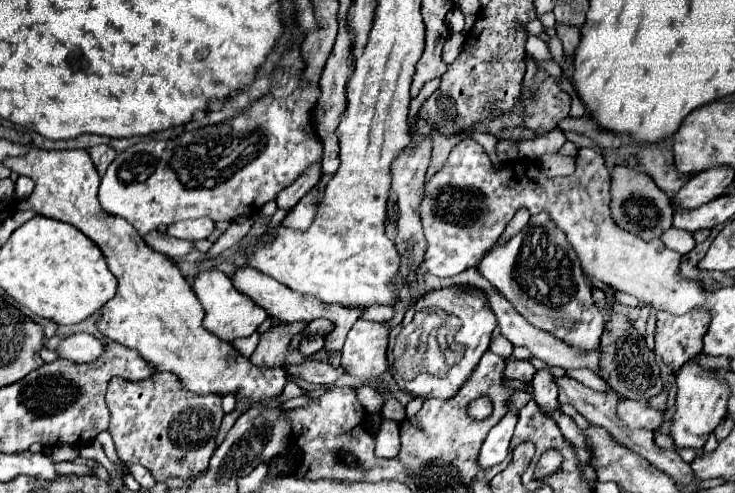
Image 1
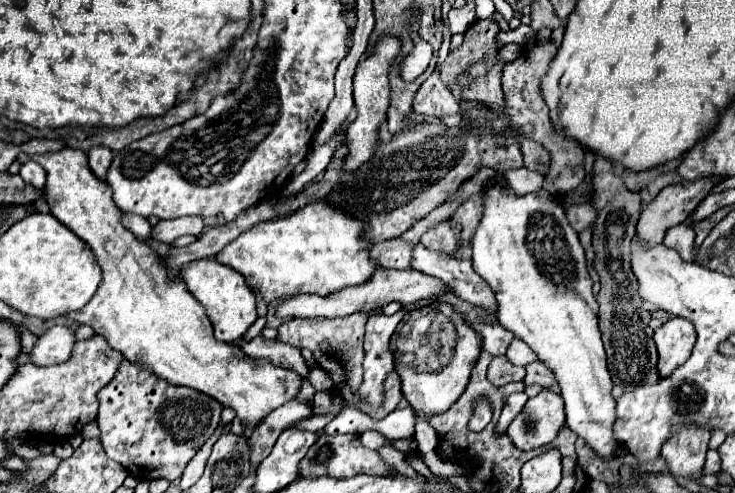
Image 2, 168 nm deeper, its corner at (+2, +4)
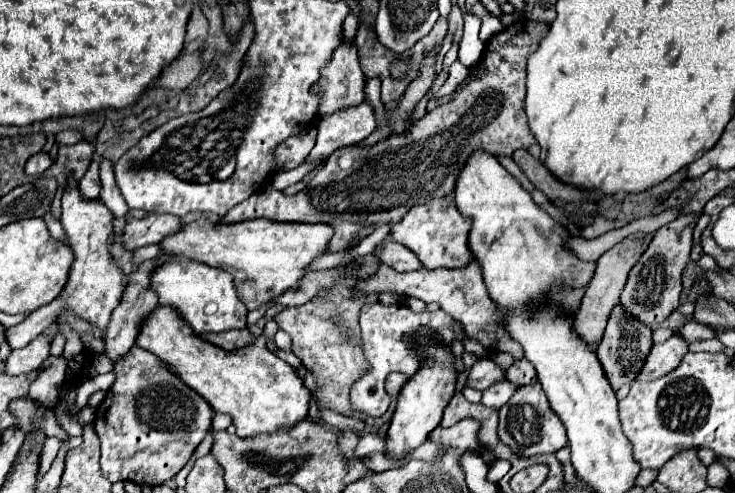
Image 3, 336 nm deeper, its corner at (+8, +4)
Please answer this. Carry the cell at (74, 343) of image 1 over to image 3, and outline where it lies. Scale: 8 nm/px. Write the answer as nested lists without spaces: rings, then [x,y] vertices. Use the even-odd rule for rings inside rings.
[[[44,334],[36,336],[28,346],[20,350],[12,350],[12,354],[4,362],[6,366],[2,372],[18,376],[18,374],[38,370],[48,356],[50,356],[50,340]]]

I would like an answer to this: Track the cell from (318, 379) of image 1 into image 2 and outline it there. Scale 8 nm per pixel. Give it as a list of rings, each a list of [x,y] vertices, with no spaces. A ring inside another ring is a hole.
[[[256,336],[250,342],[244,340],[236,340],[236,344],[250,356],[250,358],[260,358],[260,360],[268,360],[274,366],[280,368],[288,368],[294,370],[296,374],[300,374],[302,378],[308,376],[308,364],[302,358],[300,350],[294,346],[288,346],[284,342],[276,342],[276,340],[266,340],[262,336]]]

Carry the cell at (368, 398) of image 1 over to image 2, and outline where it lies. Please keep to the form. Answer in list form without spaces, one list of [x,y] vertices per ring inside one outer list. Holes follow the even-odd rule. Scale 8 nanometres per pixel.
[[[319,366],[311,367],[307,378],[317,392],[331,391],[335,388],[330,376]]]

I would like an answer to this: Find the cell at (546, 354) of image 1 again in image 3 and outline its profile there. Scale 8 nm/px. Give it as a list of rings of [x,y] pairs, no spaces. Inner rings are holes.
[[[390,238],[382,240],[376,244],[374,254],[378,256],[380,264],[386,264],[394,268],[396,272],[410,272],[410,270],[420,270],[420,262],[416,254],[410,254],[406,246],[400,246],[398,242],[392,242]]]

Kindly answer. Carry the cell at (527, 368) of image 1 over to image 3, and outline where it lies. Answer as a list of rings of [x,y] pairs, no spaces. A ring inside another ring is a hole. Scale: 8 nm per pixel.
[[[486,358],[486,360],[474,362],[474,366],[468,372],[466,386],[474,390],[486,390],[488,386],[492,386],[492,382],[498,382],[498,380],[504,380],[504,370]]]

